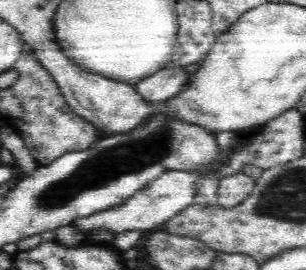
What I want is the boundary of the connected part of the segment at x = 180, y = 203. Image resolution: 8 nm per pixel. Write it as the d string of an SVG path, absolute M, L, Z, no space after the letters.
M167 171L161 174L160 178L153 180L144 190L125 200L119 206L108 207L97 214L89 214L83 218L75 218L71 225L79 232L88 234L92 230L107 230L117 234L130 230L140 230L146 232L151 228L164 225L169 218L185 210L187 206L194 203L194 197L198 183L200 182L199 171Z

